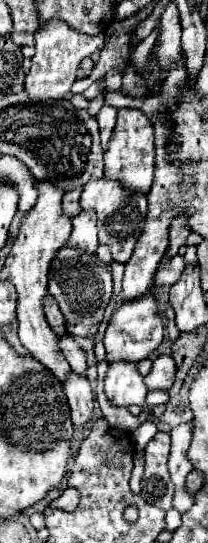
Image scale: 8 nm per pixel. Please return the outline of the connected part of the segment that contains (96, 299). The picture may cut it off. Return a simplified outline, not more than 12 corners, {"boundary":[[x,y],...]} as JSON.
{"boundary":[[63,247],[49,293],[71,335],[95,335],[111,267]]}

